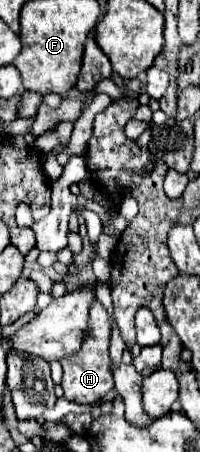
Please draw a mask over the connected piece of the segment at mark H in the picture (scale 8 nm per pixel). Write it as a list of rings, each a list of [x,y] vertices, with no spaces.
[[[94,301],[94,309],[90,311],[90,335],[82,343],[82,349],[74,355],[68,355],[60,359],[64,375],[62,375],[62,389],[64,397],[74,403],[96,403],[100,401],[112,387],[114,387],[114,377],[110,371],[110,359],[108,359],[108,347],[110,347],[110,319],[100,305],[100,301]]]

